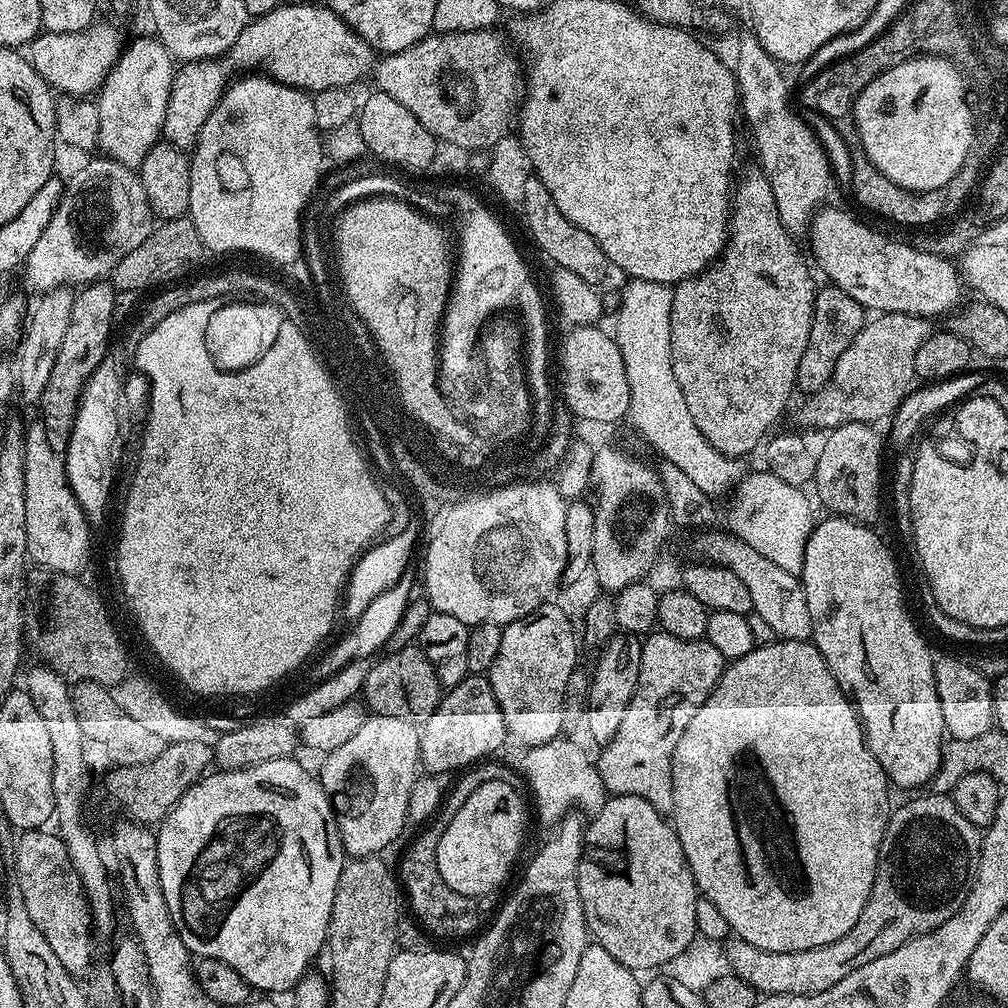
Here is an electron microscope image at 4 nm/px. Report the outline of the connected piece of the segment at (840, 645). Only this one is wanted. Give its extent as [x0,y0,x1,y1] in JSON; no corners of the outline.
[798,515,946,790]

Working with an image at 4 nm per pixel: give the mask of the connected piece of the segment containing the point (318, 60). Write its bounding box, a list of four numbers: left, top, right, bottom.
[162,2,374,148]

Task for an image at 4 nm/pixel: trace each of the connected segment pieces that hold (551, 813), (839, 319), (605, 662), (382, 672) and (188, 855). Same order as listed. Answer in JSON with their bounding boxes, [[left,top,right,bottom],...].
[[522,736,608,826],[796,286,866,394],[584,631,641,746],[362,646,442,722],[156,758,346,994]]

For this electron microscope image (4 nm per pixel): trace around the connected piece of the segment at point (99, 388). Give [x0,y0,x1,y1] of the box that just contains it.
[64,350,122,530]

